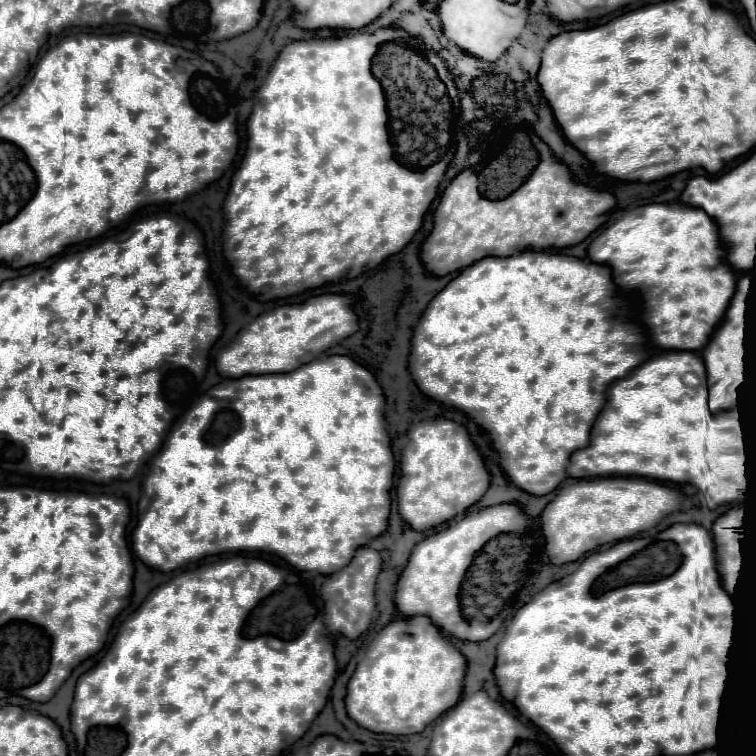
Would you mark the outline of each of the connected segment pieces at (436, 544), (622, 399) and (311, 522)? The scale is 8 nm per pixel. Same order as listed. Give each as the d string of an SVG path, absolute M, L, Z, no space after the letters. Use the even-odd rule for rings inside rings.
M496 505L488 509L467 511L463 516L452 519L442 531L425 537L414 547L412 557L396 583L394 605L398 609L398 615L404 619L410 619L410 615L426 615L436 627L460 641L478 643L492 637L500 629L504 615L498 615L490 623L466 623L460 615L456 593L460 591L462 577L470 567L474 555L492 537L498 537L502 533L524 533L528 523L528 517L516 505Z
M666 351L638 365L628 377L620 379L610 387L606 407L598 413L598 419L594 421L590 443L574 451L574 455L570 457L568 475L574 479L592 479L592 477L608 477L608 475L634 475L654 481L676 479L676 485L686 483L690 487L698 487L698 491L704 493L710 509L728 503L740 503L748 487L747 457L740 413L738 409L730 409L712 415L708 411L708 387L704 377L706 377L704 361L694 351ZM686 373L698 375L700 385L698 387L684 385L682 377Z
M322 355L312 363L306 363L290 373L274 373L274 375L256 375L222 381L214 387L202 401L198 401L190 411L182 415L182 419L168 431L162 451L154 457L150 471L144 481L144 493L138 501L138 525L132 531L132 551L140 557L148 567L170 573L180 569L186 563L198 561L204 555L220 555L226 551L264 551L276 553L286 563L296 567L298 571L314 571L320 575L330 575L340 571L350 563L354 551L388 527L390 515L390 487L394 477L394 455L390 449L390 437L384 423L384 395L372 373L360 365L356 365L350 357L342 355Z

